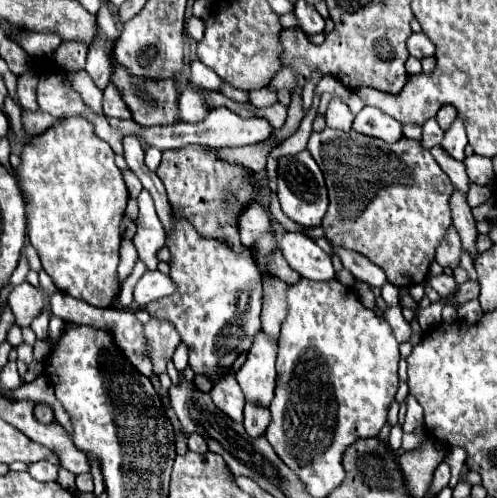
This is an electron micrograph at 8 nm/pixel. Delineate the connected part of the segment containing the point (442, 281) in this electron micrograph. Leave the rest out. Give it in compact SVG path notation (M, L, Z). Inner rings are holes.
M444 273L438 275L438 277L430 277L428 283L432 285L432 289L434 289L440 297L446 297L448 293L452 293L452 291L456 289L456 281L454 281L454 277L444 275Z

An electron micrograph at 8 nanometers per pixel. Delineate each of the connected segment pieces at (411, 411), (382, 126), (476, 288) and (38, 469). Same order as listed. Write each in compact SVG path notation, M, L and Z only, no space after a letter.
M408 395L408 399L406 399L406 421L402 426L403 432L412 433L414 429L418 429L422 425L424 425L423 408L412 395Z
M364 107L356 119L352 129L356 133L364 133L368 137L378 137L382 141L398 141L402 137L402 123L392 119L390 115L386 115L384 111L376 109L376 107Z
M466 281L466 283L462 283L462 285L458 287L458 291L456 291L456 297L454 297L456 307L464 305L466 301L478 299L478 293L480 293L480 285L478 285L476 281Z
M40 461L40 463L34 463L30 465L28 473L36 479L36 481L56 481L58 477L58 467L48 463L48 461Z

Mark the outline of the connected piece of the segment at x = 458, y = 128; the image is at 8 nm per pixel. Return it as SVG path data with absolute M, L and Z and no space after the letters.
M458 117L452 127L444 133L444 139L440 141L440 145L444 145L444 151L450 155L450 157L456 157L458 161L464 161L464 147L468 145L468 139L466 139L466 127L464 127L464 121Z

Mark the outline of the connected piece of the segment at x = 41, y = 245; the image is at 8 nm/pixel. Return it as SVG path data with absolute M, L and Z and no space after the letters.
M82 117L62 119L38 137L32 137L22 151L22 165L18 167L22 191L28 197L28 239L38 249L44 271L52 277L56 287L76 299L94 307L108 307L118 295L118 247L120 247L120 219L126 209L128 191L120 169L114 163L114 151L108 143L96 137L94 125Z

